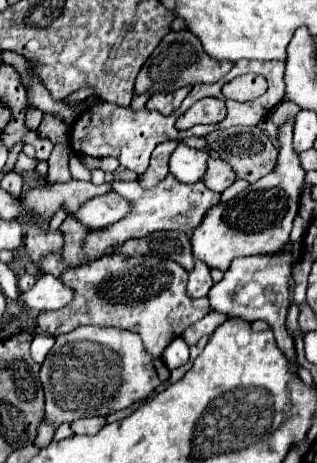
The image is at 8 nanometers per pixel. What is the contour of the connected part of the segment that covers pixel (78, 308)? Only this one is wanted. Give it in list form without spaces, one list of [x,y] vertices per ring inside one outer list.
[[[109,254],[91,264],[67,268],[61,280],[75,290],[75,298],[61,310],[41,312],[37,316],[37,328],[47,336],[65,334],[85,324],[115,326],[139,334],[145,350],[153,358],[159,358],[173,338],[209,314],[209,302],[205,298],[187,296],[187,270],[173,260],[157,256],[125,258],[121,254]]]

